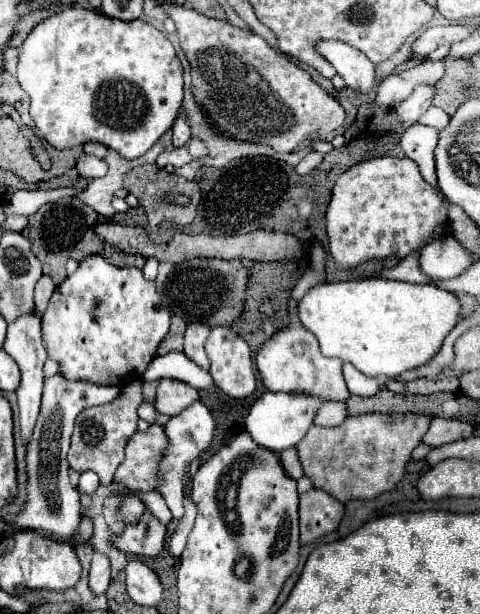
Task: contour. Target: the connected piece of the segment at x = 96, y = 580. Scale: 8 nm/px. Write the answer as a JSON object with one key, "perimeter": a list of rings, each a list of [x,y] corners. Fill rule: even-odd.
{"perimeter":[[[95,552],[91,560],[91,570],[89,570],[89,588],[95,596],[105,594],[109,582],[111,582],[111,570],[109,570],[109,560],[107,556]]]}

